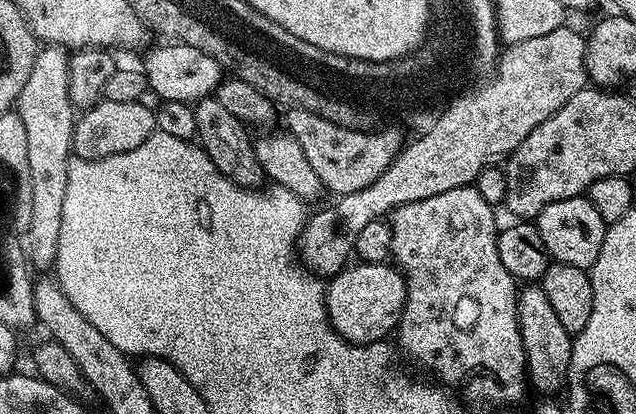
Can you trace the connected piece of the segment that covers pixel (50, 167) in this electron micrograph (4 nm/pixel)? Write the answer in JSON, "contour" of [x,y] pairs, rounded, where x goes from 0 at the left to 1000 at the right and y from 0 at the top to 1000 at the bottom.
{"contour":[[[72,106],[55,130],[53,162],[44,184],[44,203],[38,203],[31,222],[25,271],[31,290],[38,290],[38,319],[44,319],[44,428],[50,435],[50,541],[38,551],[41,628],[55,655],[72,657],[83,645],[91,616],[94,522],[101,522],[101,471],[107,466],[107,396],[113,379],[119,292],[119,258],[110,244],[110,130],[99,114]]]}

